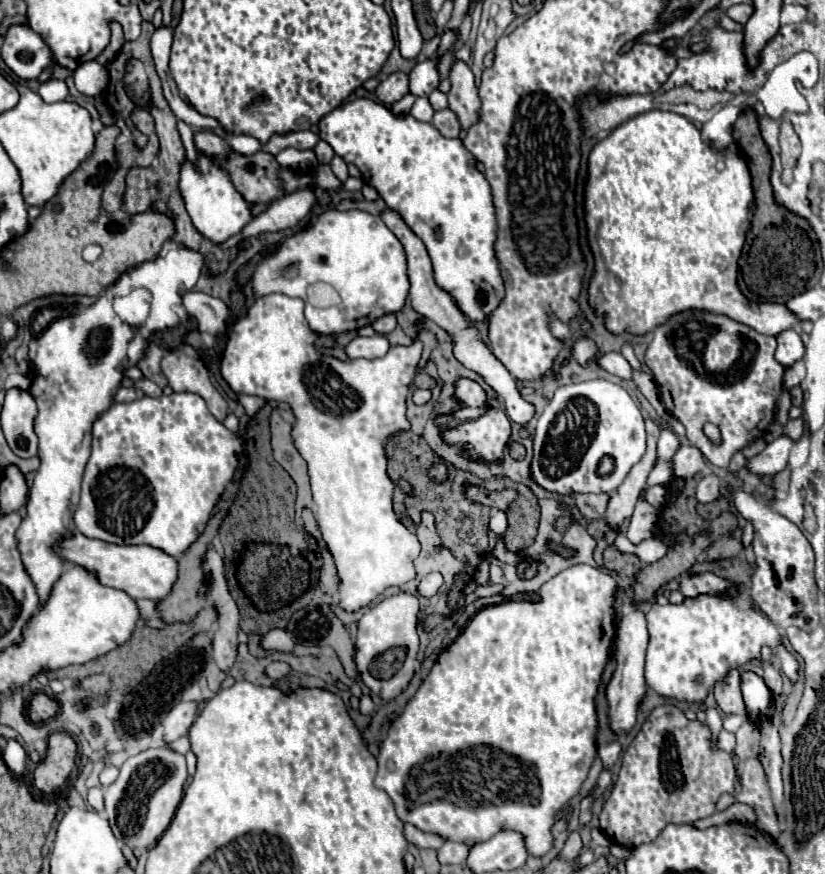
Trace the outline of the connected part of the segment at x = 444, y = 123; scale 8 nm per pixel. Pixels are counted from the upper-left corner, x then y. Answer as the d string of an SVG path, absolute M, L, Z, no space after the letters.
M449 108L437 110L433 116L433 126L441 132L441 134L457 134L459 122L455 118L455 112L451 112Z

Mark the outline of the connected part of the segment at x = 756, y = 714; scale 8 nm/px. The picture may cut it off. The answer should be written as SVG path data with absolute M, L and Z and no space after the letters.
M747 672L741 678L743 678L741 692L743 692L747 712L749 712L749 720L759 724L759 722L765 720L765 714L767 714L767 710L771 706L771 692L765 686L763 678L759 678L757 674Z

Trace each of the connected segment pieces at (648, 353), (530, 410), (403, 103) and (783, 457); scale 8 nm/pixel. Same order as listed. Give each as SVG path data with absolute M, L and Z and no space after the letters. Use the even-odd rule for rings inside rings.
M683 310L683 314L673 314L671 318L667 318L667 322L659 324L659 326L653 330L653 340L651 340L651 344L647 346L647 350L645 350L643 362L645 362L645 366L647 366L647 368L653 372L653 376L655 376L655 382L657 382L657 386L659 386L661 402L665 404L665 408L667 408L677 420L683 422L683 426L685 426L685 430L687 430L687 440L689 440L693 446L697 446L697 448L703 452L703 456L705 456L711 464L715 464L715 466L727 468L727 466L729 466L729 460L731 460L731 456L733 456L735 452L739 452L739 450L741 450L743 446L747 446L749 442L761 438L761 436L765 434L765 430L773 424L773 410L775 410L775 402L777 402L777 398L779 398L779 394L781 394L781 390L783 390L783 372L785 372L785 368L775 360L775 336L759 334L757 330L751 330L749 326L743 326L741 322L735 322L735 320L731 320L731 318L723 316L723 314L711 314L711 312L707 312L707 310ZM705 422L717 424L717 428L721 430L721 444L713 444L713 442L703 434L703 424L705 424Z
M385 208L385 210L381 212L381 218L383 218L383 222L387 224L387 228L389 228L389 230L401 240L401 244L405 246L405 252L407 252L407 266L409 266L409 280L411 280L409 298L411 298L413 308L415 308L421 316L425 316L427 320L431 320L431 322L439 324L441 328L445 328L445 330L455 338L455 348L453 348L455 358L457 358L463 366L467 366L467 368L479 372L479 374L485 378L485 382L487 382L493 390L497 390L497 394L503 398L503 402L505 402L505 406L507 406L509 418L511 418L513 422L525 426L525 424L533 418L535 408L533 408L529 402L523 400L523 396L519 394L519 390L517 390L517 386L515 386L515 378L513 378L513 376L509 374L509 370L493 356L493 352L481 342L479 330L469 324L469 320L467 320L467 318L461 314L461 310L455 306L453 298L451 298L447 292L443 292L443 290L433 282L431 260L429 260L429 254L427 254L427 250L425 250L425 244L413 234L413 230L405 224L405 220L403 220L395 210Z
M405 94L401 100L397 100L397 102L391 106L391 110L393 110L395 114L407 114L407 112L411 110L413 102L415 102L415 96L413 96L413 94Z
M781 434L779 438L771 440L761 454L749 460L749 470L759 476L771 476L775 472L781 472L787 466L787 458L793 444L795 442L787 434Z

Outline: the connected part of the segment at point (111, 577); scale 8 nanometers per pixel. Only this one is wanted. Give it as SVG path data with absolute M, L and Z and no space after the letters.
M79 530L73 532L71 538L61 540L55 550L69 562L75 562L87 570L97 572L99 580L105 586L117 588L127 592L131 598L149 598L149 600L163 600L171 594L179 564L173 556L163 550L155 550L147 544L133 544L133 546L117 546L103 540L91 540L83 536Z

